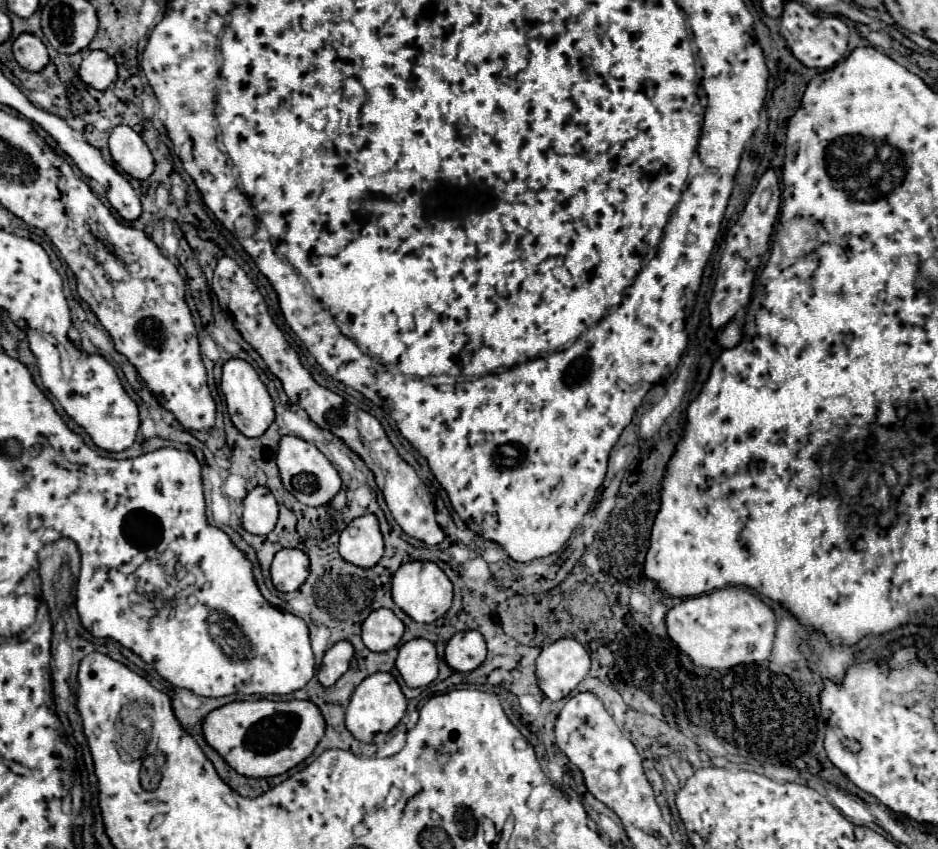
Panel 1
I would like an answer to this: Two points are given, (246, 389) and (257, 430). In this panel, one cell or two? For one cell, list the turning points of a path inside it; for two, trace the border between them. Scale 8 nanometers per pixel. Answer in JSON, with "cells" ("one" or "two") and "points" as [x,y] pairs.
{"cells":"one","points":[[250,409]]}

